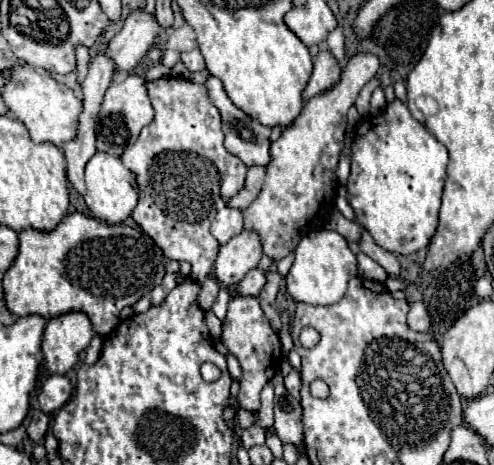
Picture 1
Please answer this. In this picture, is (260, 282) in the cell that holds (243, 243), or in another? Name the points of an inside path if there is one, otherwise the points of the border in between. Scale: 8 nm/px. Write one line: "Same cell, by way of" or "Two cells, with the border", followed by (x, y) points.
Two cells, with the border (235, 285), (238, 285), (244, 279), (244, 276), (246, 276), (246, 274), (248, 274), (248, 272), (252, 270), (252, 268), (258, 267)

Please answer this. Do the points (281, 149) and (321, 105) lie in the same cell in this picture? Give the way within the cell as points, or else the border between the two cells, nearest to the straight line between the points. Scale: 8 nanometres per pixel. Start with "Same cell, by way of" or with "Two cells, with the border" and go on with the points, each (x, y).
Same cell, by way of (310, 135)

